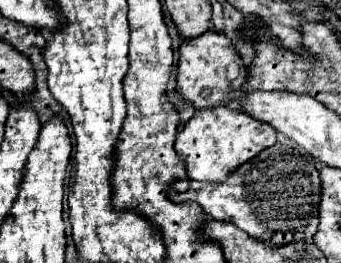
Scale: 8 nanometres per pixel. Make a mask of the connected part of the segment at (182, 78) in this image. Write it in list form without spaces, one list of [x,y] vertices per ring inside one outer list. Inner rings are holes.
[[[205,32],[199,38],[183,40],[179,54],[181,54],[181,58],[179,58],[179,66],[177,66],[177,86],[175,86],[175,90],[195,110],[203,110],[203,108],[211,108],[211,106],[223,106],[233,98],[231,96],[233,92],[241,90],[241,86],[245,82],[243,60],[241,60],[241,56],[237,54],[237,50],[233,48],[233,44],[227,36],[215,34],[215,32]],[[231,64],[239,66],[239,74],[233,80],[229,80]]]

